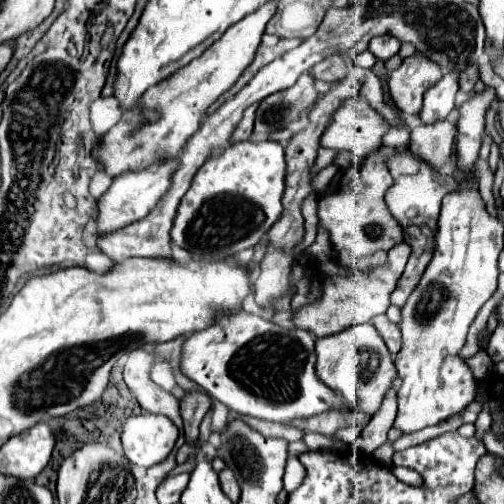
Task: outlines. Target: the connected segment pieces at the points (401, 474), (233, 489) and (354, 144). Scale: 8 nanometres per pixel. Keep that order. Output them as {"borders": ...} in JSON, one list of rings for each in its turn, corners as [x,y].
{"borders":[[[[395,467],[393,475],[399,481],[408,485],[420,486],[423,483],[423,478],[417,471],[411,471],[411,469],[405,469],[405,467]]],[[[223,469],[223,471],[219,473],[219,481],[221,481],[221,489],[223,489],[223,493],[225,493],[233,503],[237,503],[237,501],[239,501],[241,487],[239,487],[239,483],[237,483],[233,471],[231,471],[231,469]]],[[[355,97],[355,99],[343,101],[341,107],[333,113],[331,123],[327,125],[325,133],[321,135],[321,145],[329,147],[329,149],[337,149],[337,151],[349,151],[355,157],[365,159],[383,145],[381,139],[387,133],[387,129],[389,129],[389,123],[367,103],[367,99]]]]}

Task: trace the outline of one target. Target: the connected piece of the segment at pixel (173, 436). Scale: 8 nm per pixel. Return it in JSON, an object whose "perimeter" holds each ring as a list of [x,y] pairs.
{"perimeter":[[[131,415],[121,433],[125,457],[139,467],[161,463],[179,437],[177,427],[165,415]]]}

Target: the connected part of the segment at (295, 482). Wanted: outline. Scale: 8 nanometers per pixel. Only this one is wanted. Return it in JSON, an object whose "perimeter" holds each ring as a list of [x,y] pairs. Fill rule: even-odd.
{"perimeter":[[[289,457],[287,459],[287,467],[285,467],[285,475],[283,475],[285,491],[291,493],[293,489],[297,489],[301,485],[303,477],[305,477],[305,467],[299,463],[297,457]]]}

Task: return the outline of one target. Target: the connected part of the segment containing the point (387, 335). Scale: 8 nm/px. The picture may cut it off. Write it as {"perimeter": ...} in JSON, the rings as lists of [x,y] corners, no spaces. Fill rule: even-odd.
{"perimeter":[[[385,315],[373,317],[369,323],[377,329],[377,333],[381,333],[381,339],[385,341],[387,349],[395,355],[401,349],[401,331],[399,331],[399,327],[395,323],[391,323]]]}

